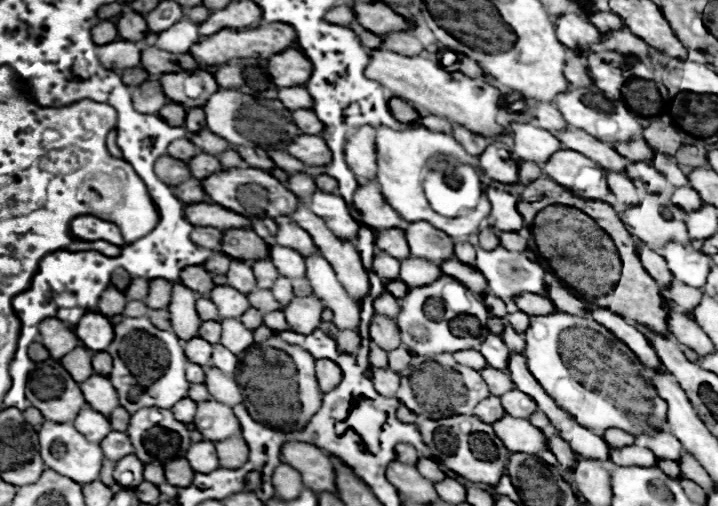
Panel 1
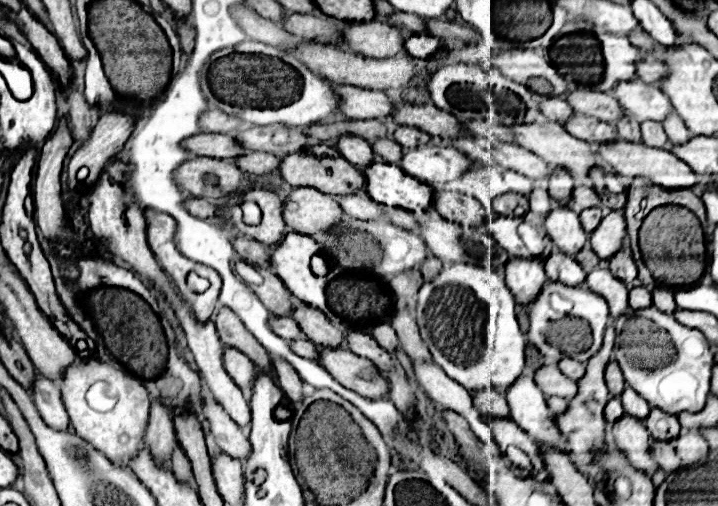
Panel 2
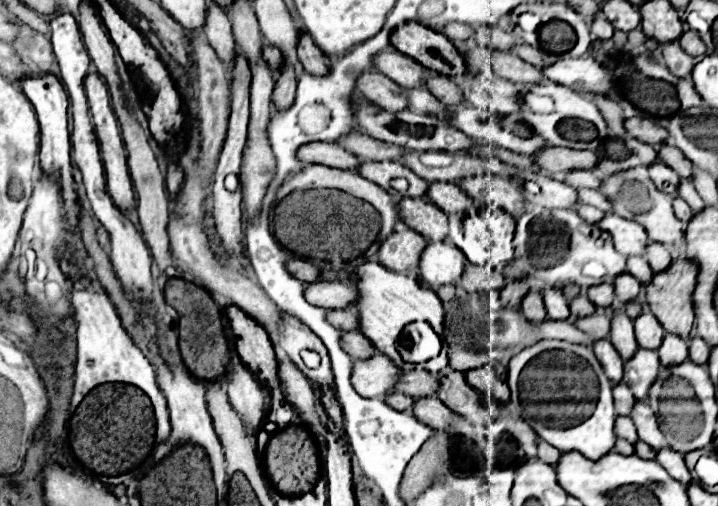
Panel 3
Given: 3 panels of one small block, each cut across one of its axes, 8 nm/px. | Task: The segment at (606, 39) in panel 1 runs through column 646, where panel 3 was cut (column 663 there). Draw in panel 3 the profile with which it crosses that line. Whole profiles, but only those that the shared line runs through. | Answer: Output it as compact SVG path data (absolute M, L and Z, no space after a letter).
M668 42L668 44L662 44L662 54L664 54L664 60L666 60L666 66L670 68L670 72L678 78L690 78L692 76L692 70L698 62L698 58L692 58L688 56L678 42Z

